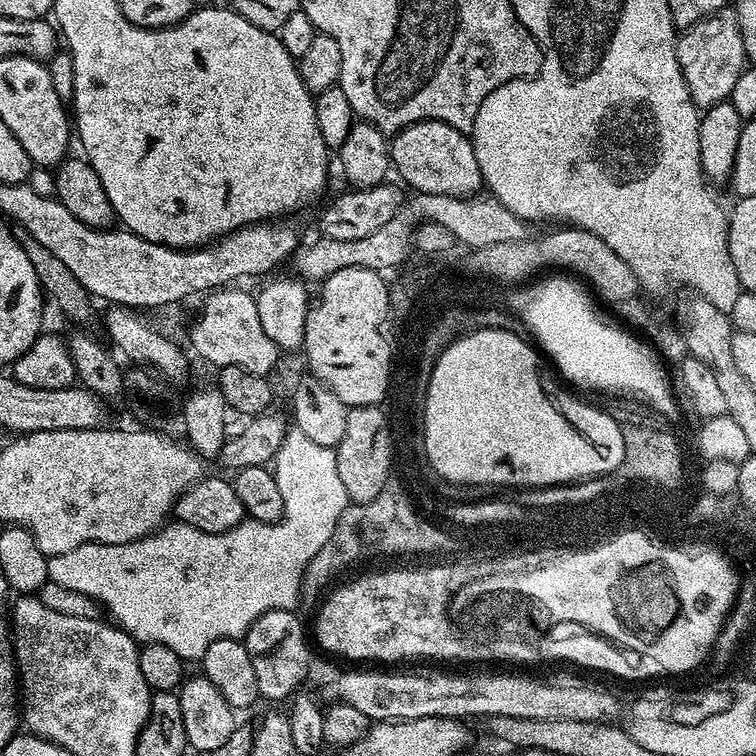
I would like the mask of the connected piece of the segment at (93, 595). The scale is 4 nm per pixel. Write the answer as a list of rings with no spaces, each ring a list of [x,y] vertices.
[[[252,520],[251,522],[239,524],[236,528],[231,528],[229,532],[210,534],[209,532],[198,530],[189,524],[172,522],[152,532],[149,536],[143,536],[141,540],[135,540],[134,542],[126,542],[125,544],[83,544],[66,554],[50,556],[48,557],[48,578],[49,581],[56,583],[58,586],[65,587],[66,590],[78,591],[80,594],[88,595],[98,605],[104,608],[105,606],[108,607],[112,611],[113,618],[111,617],[111,619],[119,627],[123,628],[133,640],[170,646],[170,650],[174,650],[174,654],[178,654],[181,660],[191,662],[191,660],[199,661],[203,658],[206,654],[206,646],[210,646],[210,642],[214,642],[218,638],[243,637],[250,625],[262,614],[266,614],[270,610],[278,610],[279,608],[291,609],[293,607],[292,603],[295,600],[299,601],[302,596],[304,572],[308,569],[308,564],[304,560],[304,552],[310,552],[310,550],[298,550],[298,548],[280,546],[276,530],[274,530],[274,523],[270,524],[270,530],[268,530],[268,524]]]

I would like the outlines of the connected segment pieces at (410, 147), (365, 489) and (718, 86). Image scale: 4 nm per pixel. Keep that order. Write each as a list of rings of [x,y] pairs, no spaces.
[[[419,120],[416,124],[395,133],[390,140],[390,164],[395,175],[397,172],[401,176],[399,179],[405,185],[408,183],[416,192],[471,198],[485,187],[482,170],[478,166],[478,158],[474,158],[471,139],[465,133],[454,130],[454,126],[446,126],[437,120]]]
[[[367,404],[361,408],[349,407],[346,418],[346,432],[342,434],[342,442],[334,449],[338,462],[338,478],[342,478],[342,486],[346,486],[346,494],[353,504],[365,504],[370,498],[378,498],[384,485],[389,483],[388,476],[394,472],[394,436],[388,433],[388,420],[384,417],[383,407]]]
[[[718,11],[705,20],[699,20],[694,26],[683,29],[676,42],[676,53],[682,78],[686,78],[686,86],[696,107],[703,110],[725,103],[731,97],[734,82],[738,82],[746,67],[742,34],[735,11]]]

